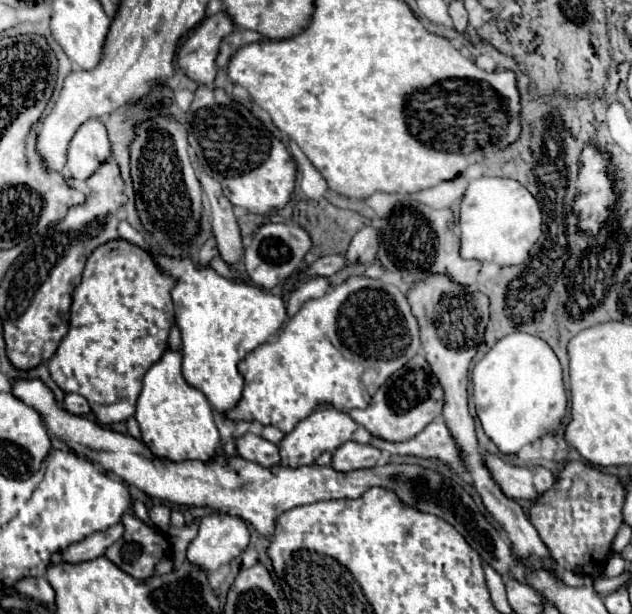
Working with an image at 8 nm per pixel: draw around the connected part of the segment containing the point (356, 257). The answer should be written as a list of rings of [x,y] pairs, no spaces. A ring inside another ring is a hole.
[[[363,227],[351,241],[345,259],[347,265],[353,263],[371,263],[375,261],[377,253],[377,229],[375,227]]]

